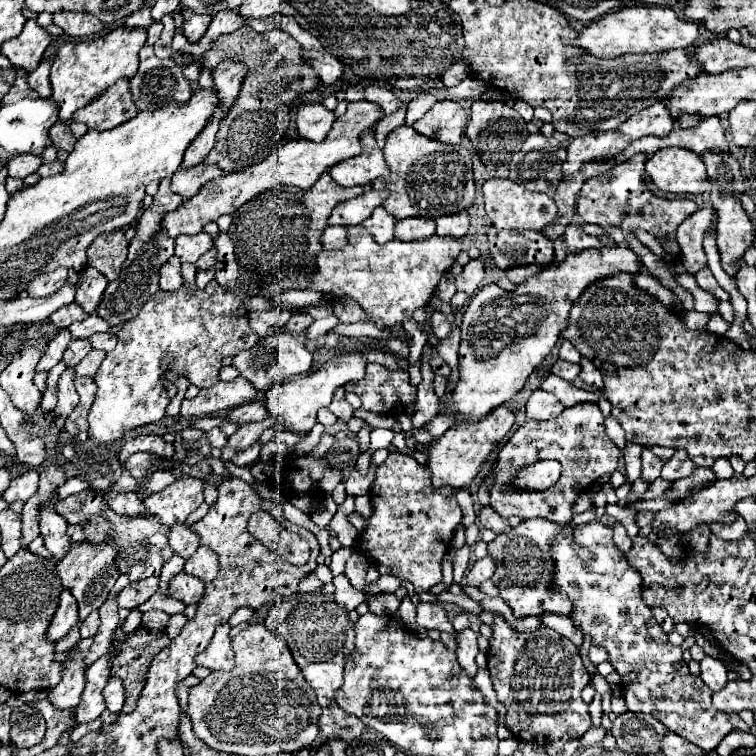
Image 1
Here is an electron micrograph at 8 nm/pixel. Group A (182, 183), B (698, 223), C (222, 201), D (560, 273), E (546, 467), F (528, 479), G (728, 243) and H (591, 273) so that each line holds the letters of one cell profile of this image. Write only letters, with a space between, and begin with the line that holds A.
A
B
C
D H
E F
G

